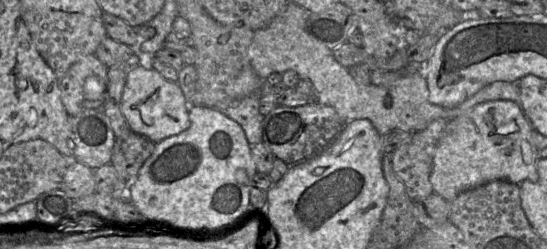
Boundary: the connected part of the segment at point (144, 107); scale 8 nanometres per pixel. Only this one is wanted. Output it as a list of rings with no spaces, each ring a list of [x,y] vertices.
[[[140,65],[134,67],[127,75],[121,111],[131,131],[155,144],[185,131],[190,126],[189,105],[179,85],[167,80],[156,70]]]

